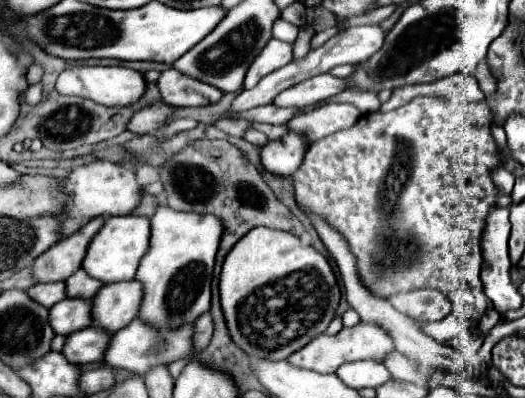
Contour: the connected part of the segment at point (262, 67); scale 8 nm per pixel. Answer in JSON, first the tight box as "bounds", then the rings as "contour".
{"bounds":[245,38,293,88],"contour":[[[271,38],[265,48],[259,52],[259,56],[253,60],[253,64],[249,66],[247,70],[247,76],[245,76],[245,88],[253,88],[257,86],[257,82],[267,76],[269,72],[289,64],[293,60],[293,46],[287,44],[287,42],[281,42],[281,40],[275,40]]]}

